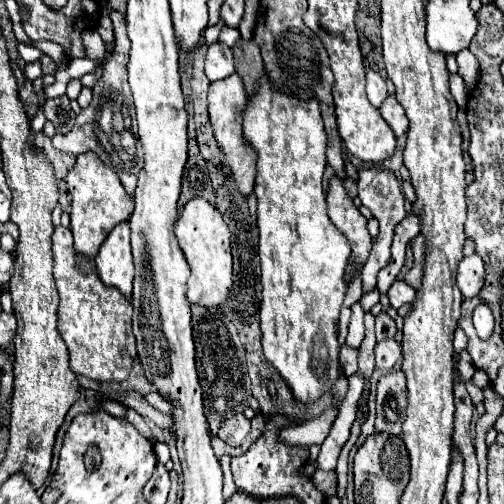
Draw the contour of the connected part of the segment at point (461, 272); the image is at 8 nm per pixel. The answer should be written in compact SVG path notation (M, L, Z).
M478 254L464 258L458 266L458 288L464 298L472 298L484 284L484 260Z

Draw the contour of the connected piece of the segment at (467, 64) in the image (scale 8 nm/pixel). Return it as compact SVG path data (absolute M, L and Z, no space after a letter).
M466 48L466 50L460 50L456 54L456 60L458 60L458 74L464 78L464 84L466 86L474 86L478 76L480 76L480 68L478 68L476 56Z

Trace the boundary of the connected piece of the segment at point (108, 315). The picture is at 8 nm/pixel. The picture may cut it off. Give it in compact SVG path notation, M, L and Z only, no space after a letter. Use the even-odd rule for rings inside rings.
M58 226L52 234L52 252L54 252L54 280L60 294L60 306L58 306L58 330L70 350L70 368L86 378L98 380L98 382L120 382L126 380L132 362L136 358L136 340L132 334L132 304L126 296L120 296L120 290L108 288L98 276L96 266L92 260L80 256L74 250L72 244L72 230Z

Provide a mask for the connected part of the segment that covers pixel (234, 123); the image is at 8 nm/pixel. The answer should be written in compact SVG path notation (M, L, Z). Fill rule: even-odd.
M234 72L232 76L228 76L226 80L218 80L210 84L210 92L208 92L208 114L210 114L210 122L214 128L214 136L220 144L220 148L226 154L226 164L232 168L234 180L238 184L238 190L242 194L250 194L254 188L254 176L256 176L256 150L252 146L246 144L244 140L244 132L242 132L242 114L244 114L244 106L248 104L248 94L244 90L244 82L242 78Z

